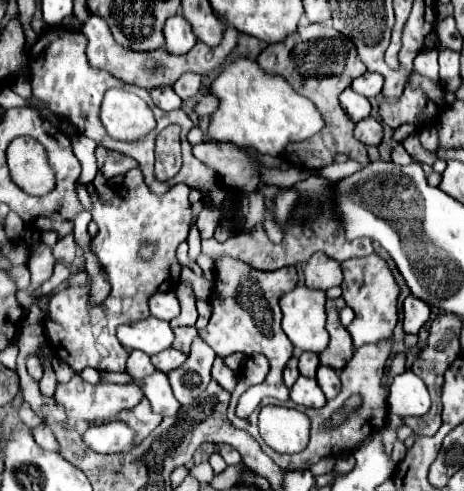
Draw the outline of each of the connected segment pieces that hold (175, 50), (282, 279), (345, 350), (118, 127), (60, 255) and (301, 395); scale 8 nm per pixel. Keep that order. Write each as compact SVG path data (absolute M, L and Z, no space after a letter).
M177 13L171 19L167 19L163 35L165 35L165 49L169 53L173 53L173 55L187 53L197 41L193 31L191 31L191 25L183 19L181 13Z
M221 257L215 261L215 275L215 291L211 293L213 315L205 333L201 331L201 337L221 357L237 351L263 353L271 363L271 373L263 381L263 389L267 389L267 397L287 401L289 389L283 383L283 369L293 355L293 345L281 329L279 299L297 287L297 269L285 267L277 271L257 271L239 259Z
M327 299L327 331L331 335L331 341L327 349L319 355L321 363L327 367L333 367L341 371L353 357L355 347L351 343L351 335L345 331L345 327L339 321L339 313L345 307L345 301L339 299Z
M109 89L105 93L101 121L111 137L123 141L135 141L155 127L155 119L147 103L125 89Z
M73 235L63 237L53 247L53 255L55 255L55 263L63 263L65 267L69 267L69 263L73 263L73 259L75 259L75 241L73 241Z
M299 377L295 381L295 385L291 387L291 399L303 407L323 407L327 403L317 381L307 377Z

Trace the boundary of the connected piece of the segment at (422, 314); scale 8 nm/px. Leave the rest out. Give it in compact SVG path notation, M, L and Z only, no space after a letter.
M409 295L403 301L403 311L405 311L405 333L413 333L413 335L419 333L419 329L427 323L431 315L429 305L413 295Z

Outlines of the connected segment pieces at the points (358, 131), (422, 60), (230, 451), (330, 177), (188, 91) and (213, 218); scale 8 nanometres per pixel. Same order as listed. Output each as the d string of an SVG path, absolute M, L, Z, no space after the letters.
M367 117L355 125L355 137L365 145L379 145L383 139L381 123L373 117Z
M423 49L415 57L415 71L427 75L429 79L439 79L439 65L437 65L437 49Z
M219 445L219 453L223 455L223 459L225 459L229 465L237 465L237 463L241 463L239 453L237 453L231 445Z
M345 161L345 163L333 163L329 167L323 167L319 171L319 175L325 177L327 181L337 181L341 177L347 177L347 175L359 171L359 169L361 169L361 165L357 161Z
M197 73L181 75L181 77L177 79L177 83L173 85L173 91L175 91L181 99L189 99L189 97L197 95L197 91L199 91L199 81L201 81L201 75L197 75Z
M206 206L201 211L196 221L201 237L213 237L219 221L220 212L212 206Z

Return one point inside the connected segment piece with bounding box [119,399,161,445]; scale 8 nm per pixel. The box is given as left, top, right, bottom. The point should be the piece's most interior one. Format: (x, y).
(141, 419)

